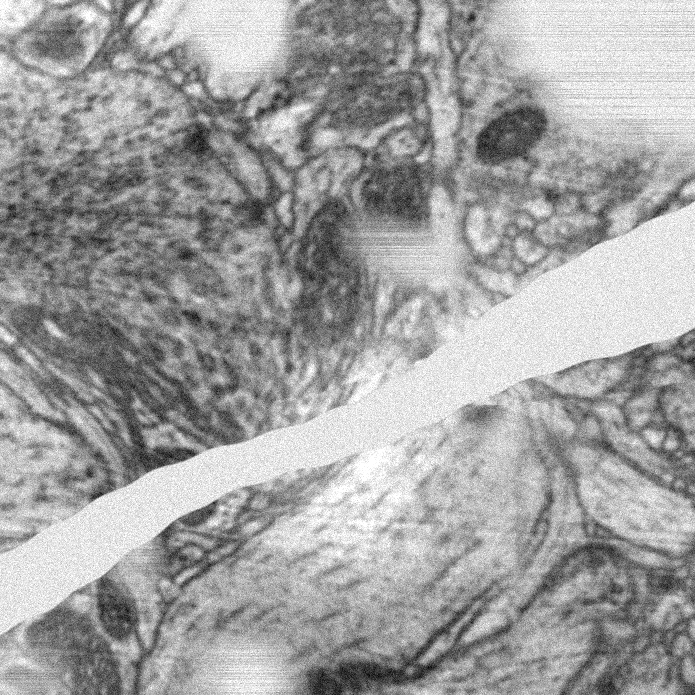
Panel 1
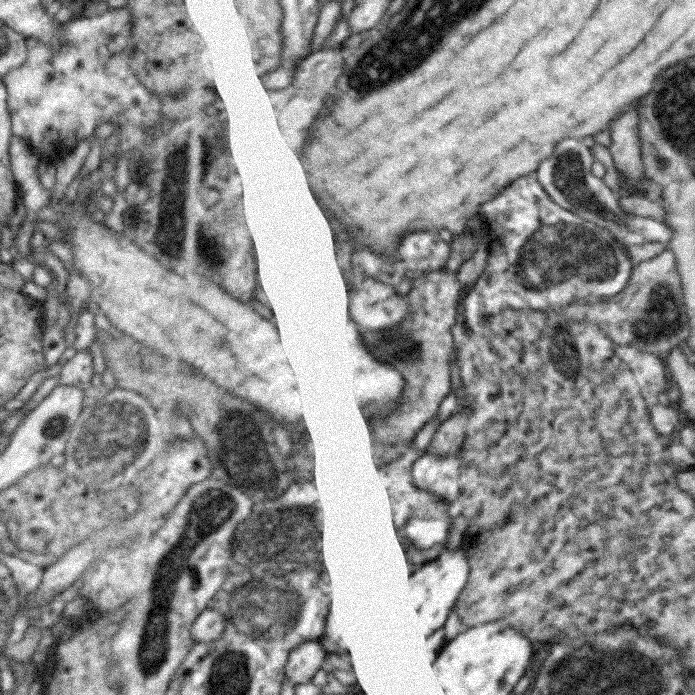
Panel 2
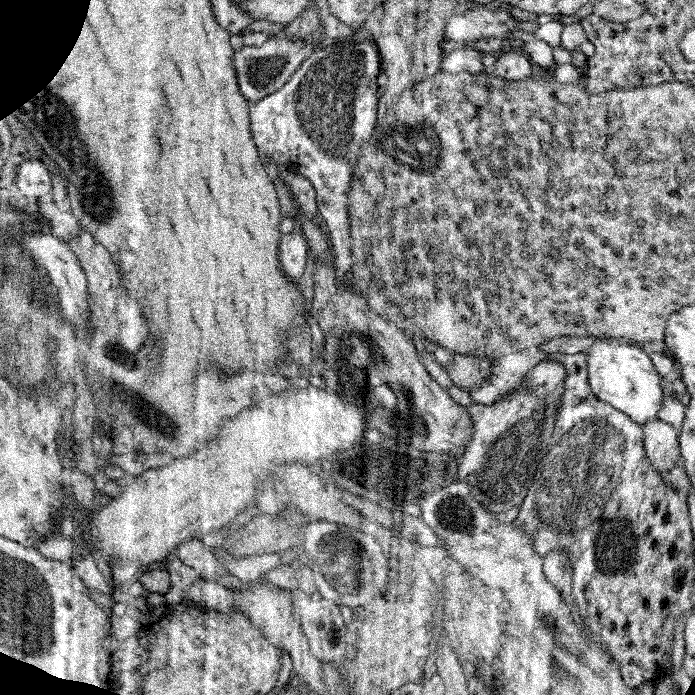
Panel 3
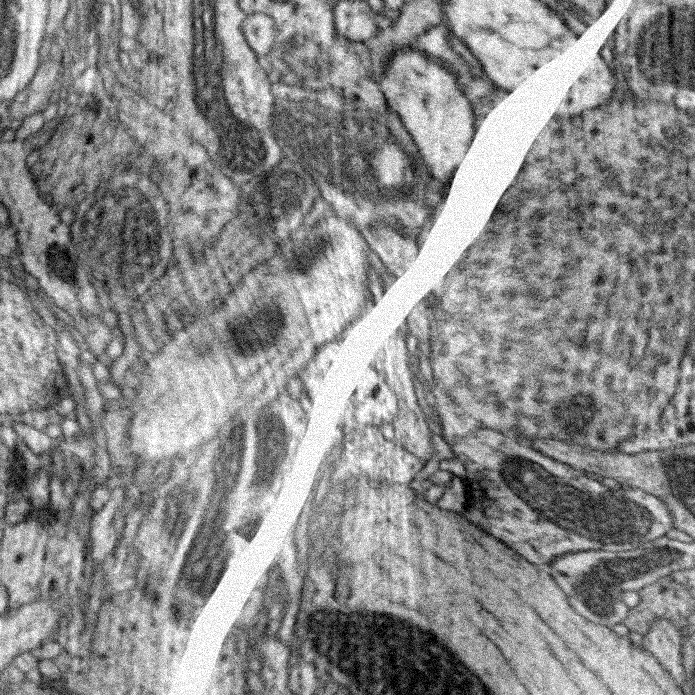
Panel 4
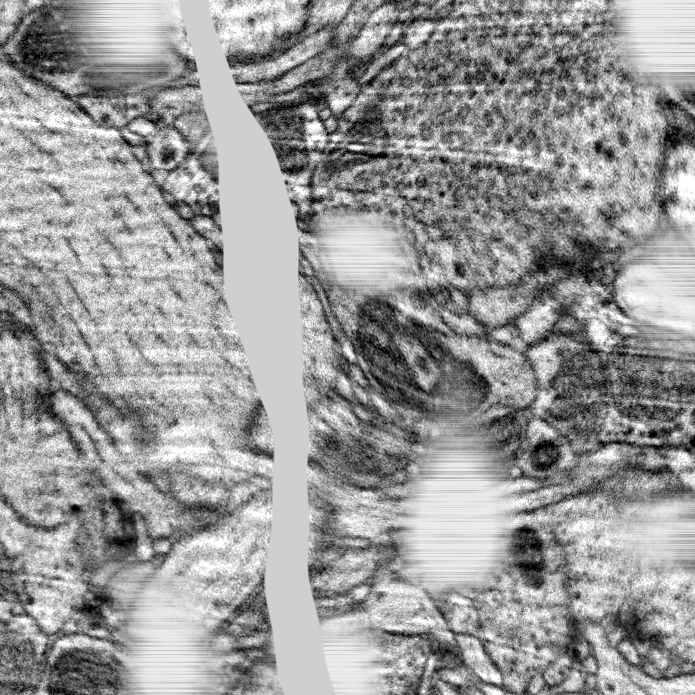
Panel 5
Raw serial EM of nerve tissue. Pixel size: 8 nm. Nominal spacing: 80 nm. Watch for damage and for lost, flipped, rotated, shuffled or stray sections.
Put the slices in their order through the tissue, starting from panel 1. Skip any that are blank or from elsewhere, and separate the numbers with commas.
1, 5, 3, 2, 4

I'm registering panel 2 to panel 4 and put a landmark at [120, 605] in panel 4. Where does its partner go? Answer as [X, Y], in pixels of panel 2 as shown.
[148, 75]

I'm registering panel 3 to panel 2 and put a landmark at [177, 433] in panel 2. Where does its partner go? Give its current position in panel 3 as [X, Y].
[367, 515]

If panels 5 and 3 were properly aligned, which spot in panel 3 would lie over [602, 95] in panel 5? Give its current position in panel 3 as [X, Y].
[663, 256]

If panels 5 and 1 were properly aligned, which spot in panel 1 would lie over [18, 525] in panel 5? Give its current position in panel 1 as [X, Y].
[587, 662]

